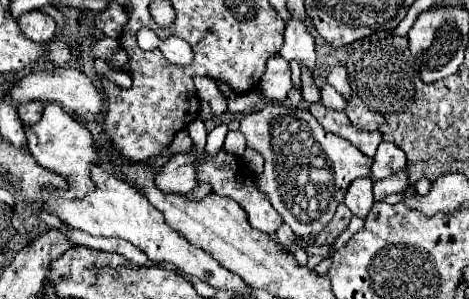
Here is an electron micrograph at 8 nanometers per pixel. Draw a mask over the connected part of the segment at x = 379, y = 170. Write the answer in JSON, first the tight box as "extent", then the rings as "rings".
{"extent":[372,143,406,181],"rings":[[[380,143],[378,151],[374,155],[374,165],[372,165],[372,181],[374,179],[384,179],[390,177],[392,173],[400,171],[406,167],[406,155],[402,149],[398,149],[394,143]]]}

